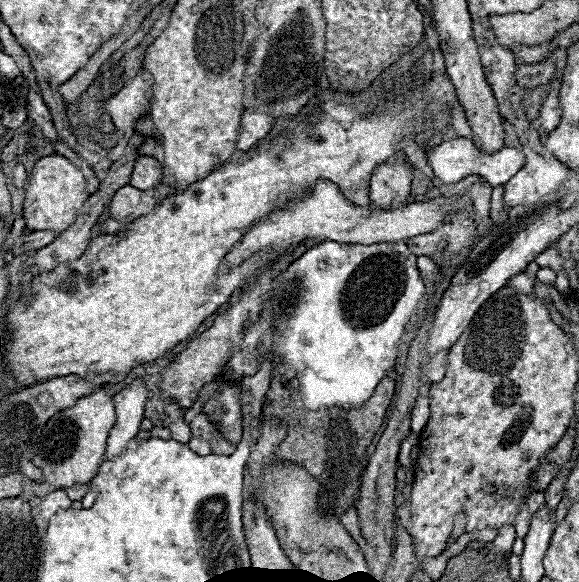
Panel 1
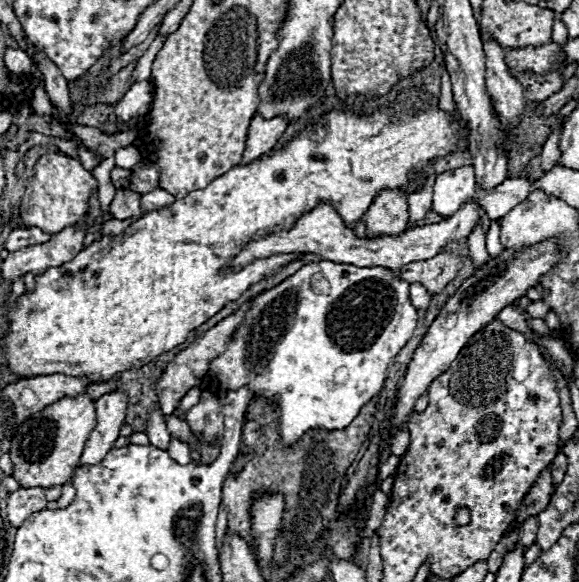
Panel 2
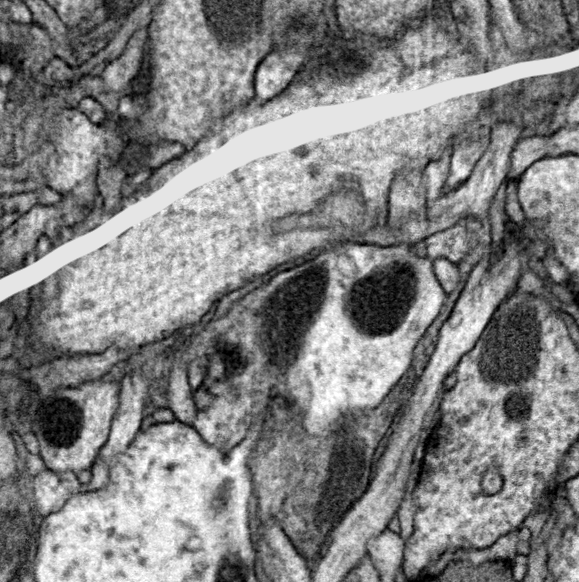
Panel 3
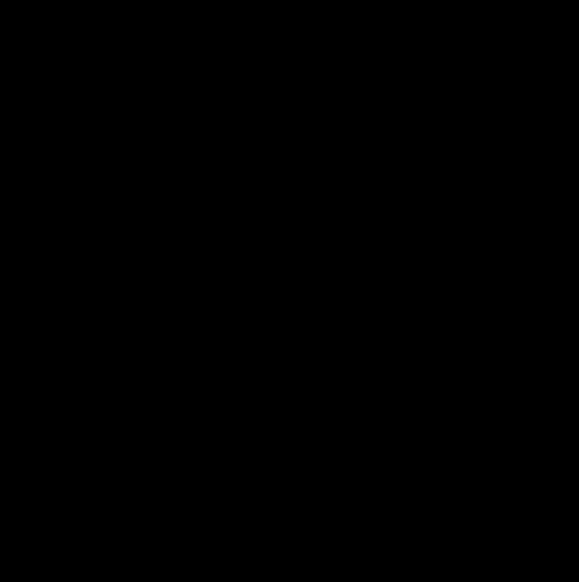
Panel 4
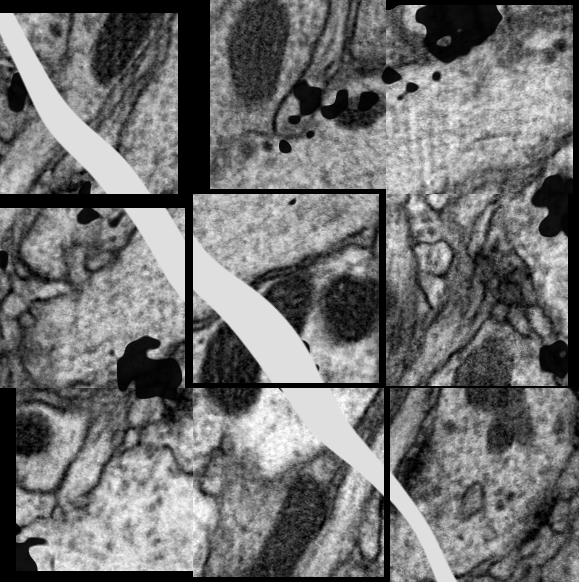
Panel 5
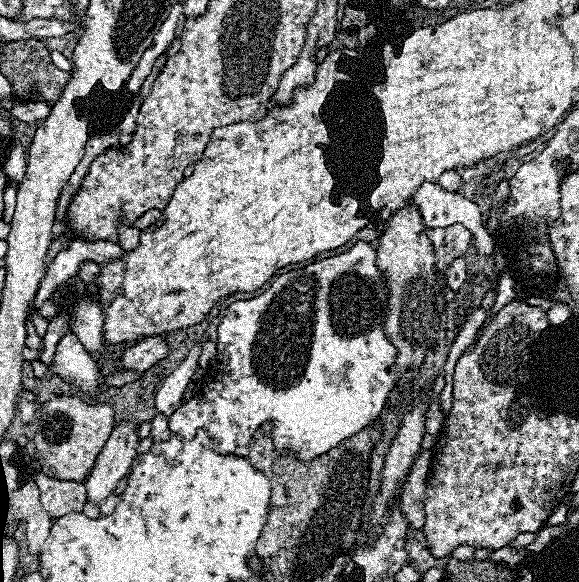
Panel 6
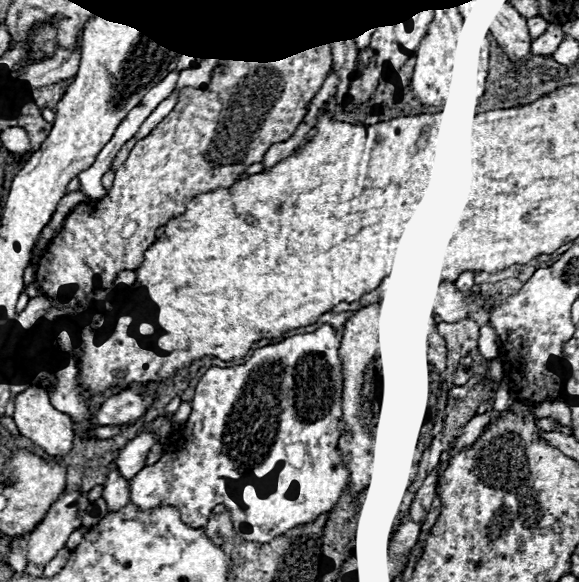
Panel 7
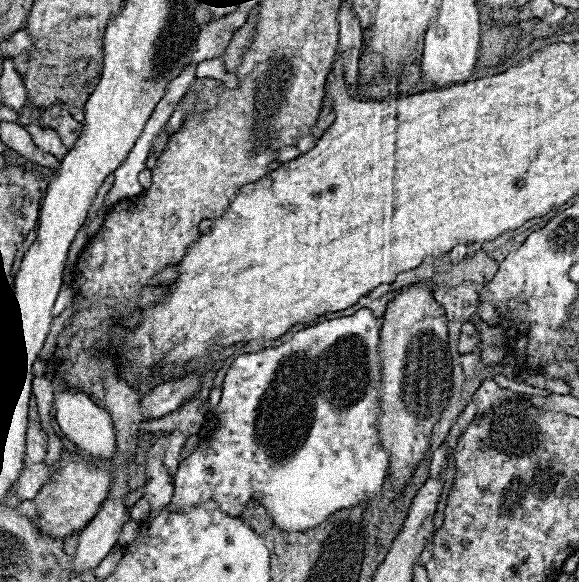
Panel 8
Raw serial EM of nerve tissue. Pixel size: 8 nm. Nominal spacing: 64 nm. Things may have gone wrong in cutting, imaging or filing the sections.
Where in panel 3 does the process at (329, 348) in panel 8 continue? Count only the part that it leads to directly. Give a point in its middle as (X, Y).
(336, 336)

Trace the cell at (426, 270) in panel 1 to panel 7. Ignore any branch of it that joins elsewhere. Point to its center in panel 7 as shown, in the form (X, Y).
(463, 374)

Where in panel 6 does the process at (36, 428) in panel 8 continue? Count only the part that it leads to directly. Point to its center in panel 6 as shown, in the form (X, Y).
(28, 405)

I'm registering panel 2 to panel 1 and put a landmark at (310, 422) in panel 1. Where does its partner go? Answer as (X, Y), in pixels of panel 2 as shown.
(291, 439)

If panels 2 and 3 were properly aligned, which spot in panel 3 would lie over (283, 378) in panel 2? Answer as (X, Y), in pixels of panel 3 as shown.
(310, 355)

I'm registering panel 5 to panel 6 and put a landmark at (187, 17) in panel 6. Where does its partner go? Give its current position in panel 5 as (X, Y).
(170, 43)

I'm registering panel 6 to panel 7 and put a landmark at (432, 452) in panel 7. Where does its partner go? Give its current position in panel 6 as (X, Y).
(437, 358)

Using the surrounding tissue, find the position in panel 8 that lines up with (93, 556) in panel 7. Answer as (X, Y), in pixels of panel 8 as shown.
(143, 551)

